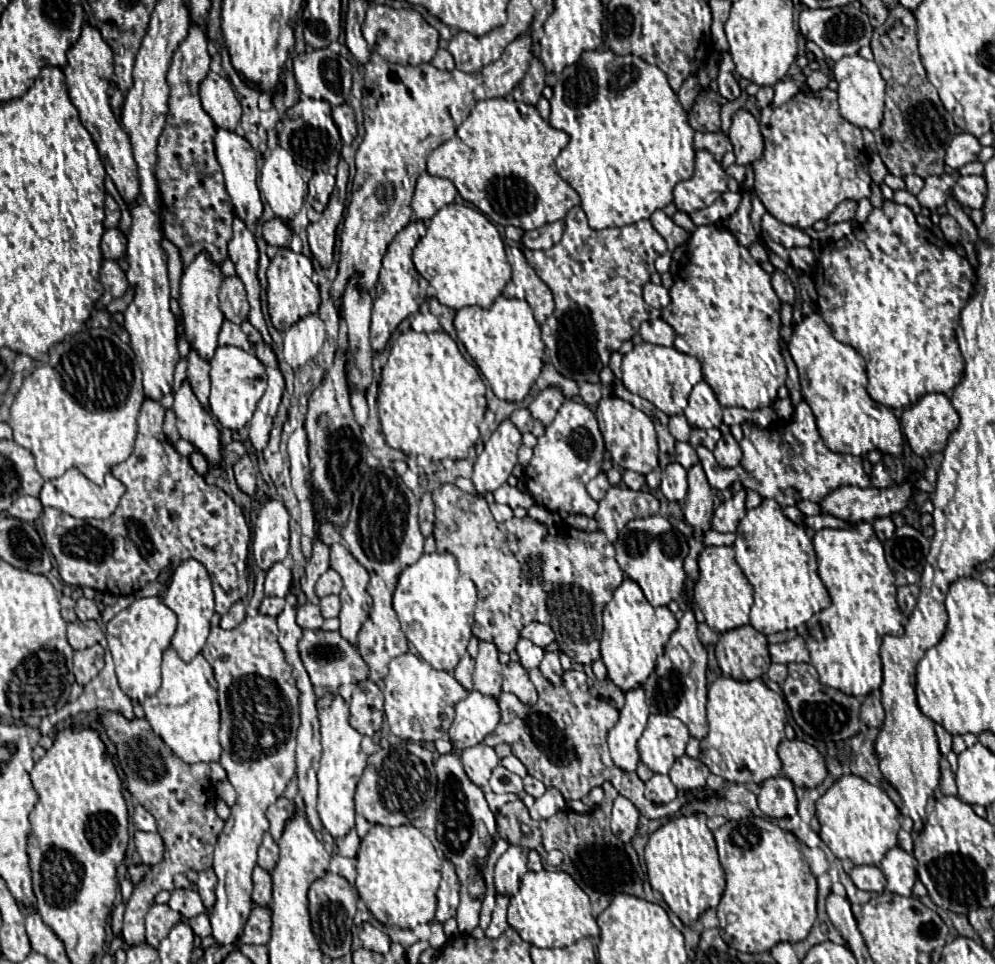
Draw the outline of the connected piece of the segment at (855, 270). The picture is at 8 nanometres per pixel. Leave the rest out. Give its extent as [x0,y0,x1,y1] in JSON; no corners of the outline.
[813,201,975,409]

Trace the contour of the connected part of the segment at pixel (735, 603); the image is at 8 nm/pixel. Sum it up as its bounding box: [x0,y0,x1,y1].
[695,547,753,633]

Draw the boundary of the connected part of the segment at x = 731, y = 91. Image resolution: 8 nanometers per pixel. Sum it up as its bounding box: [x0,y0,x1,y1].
[719,53,741,101]

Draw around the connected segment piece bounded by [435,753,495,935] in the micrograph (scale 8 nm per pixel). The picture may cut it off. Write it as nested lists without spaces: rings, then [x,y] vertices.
[[[457,753],[441,755],[435,761],[437,769],[437,845],[445,859],[449,859],[455,867],[455,873],[461,883],[461,903],[457,909],[457,923],[459,931],[463,935],[471,935],[471,931],[479,925],[479,911],[481,903],[485,899],[487,887],[485,887],[485,871],[481,869],[485,865],[485,859],[489,855],[489,849],[493,845],[495,835],[495,815],[491,813],[483,791],[469,781],[469,777],[463,771],[463,765],[459,761]]]

